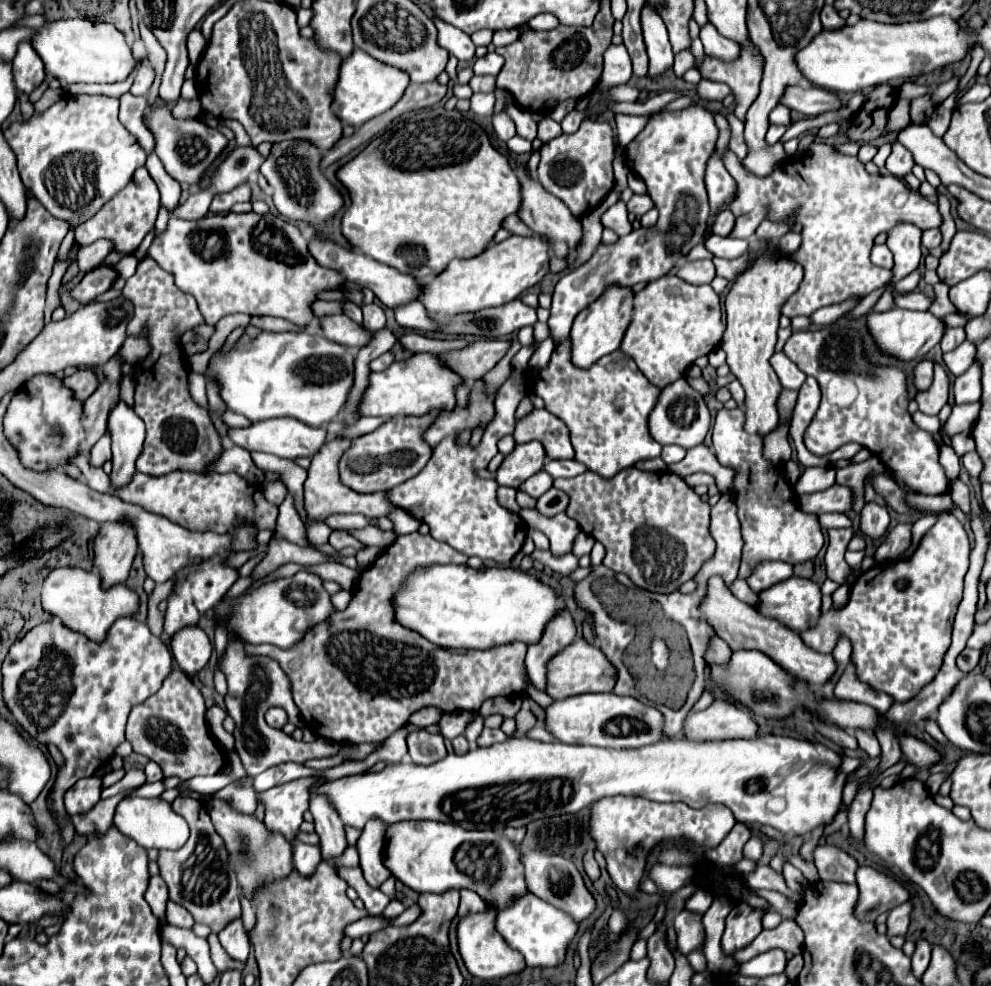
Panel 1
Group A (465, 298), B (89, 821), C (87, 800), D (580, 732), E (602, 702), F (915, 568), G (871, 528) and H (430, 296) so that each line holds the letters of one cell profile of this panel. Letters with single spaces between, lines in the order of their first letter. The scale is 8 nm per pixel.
A H
B
C
D E
F
G

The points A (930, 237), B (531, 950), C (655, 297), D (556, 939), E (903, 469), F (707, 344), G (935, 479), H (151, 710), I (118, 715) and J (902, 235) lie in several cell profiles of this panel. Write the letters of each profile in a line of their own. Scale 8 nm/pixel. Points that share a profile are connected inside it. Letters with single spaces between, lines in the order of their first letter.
A
B D
C F
E G
H
I
J

